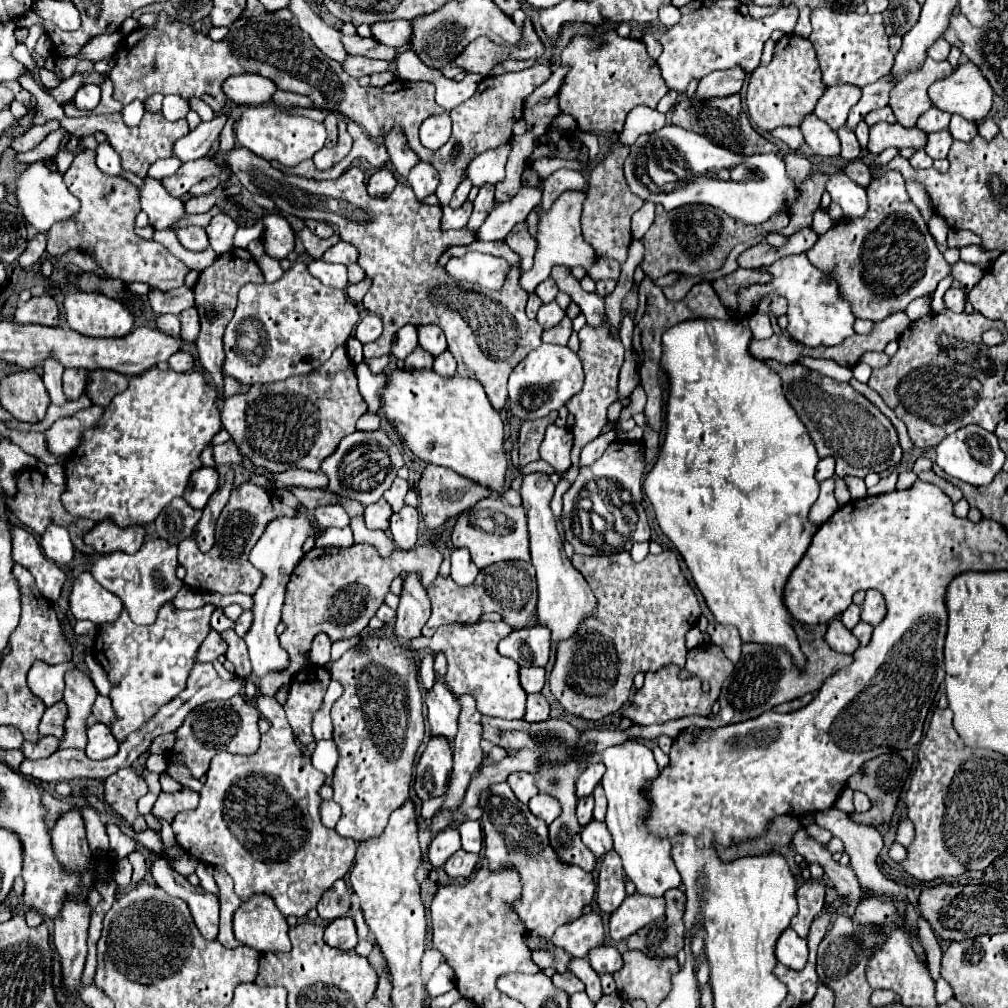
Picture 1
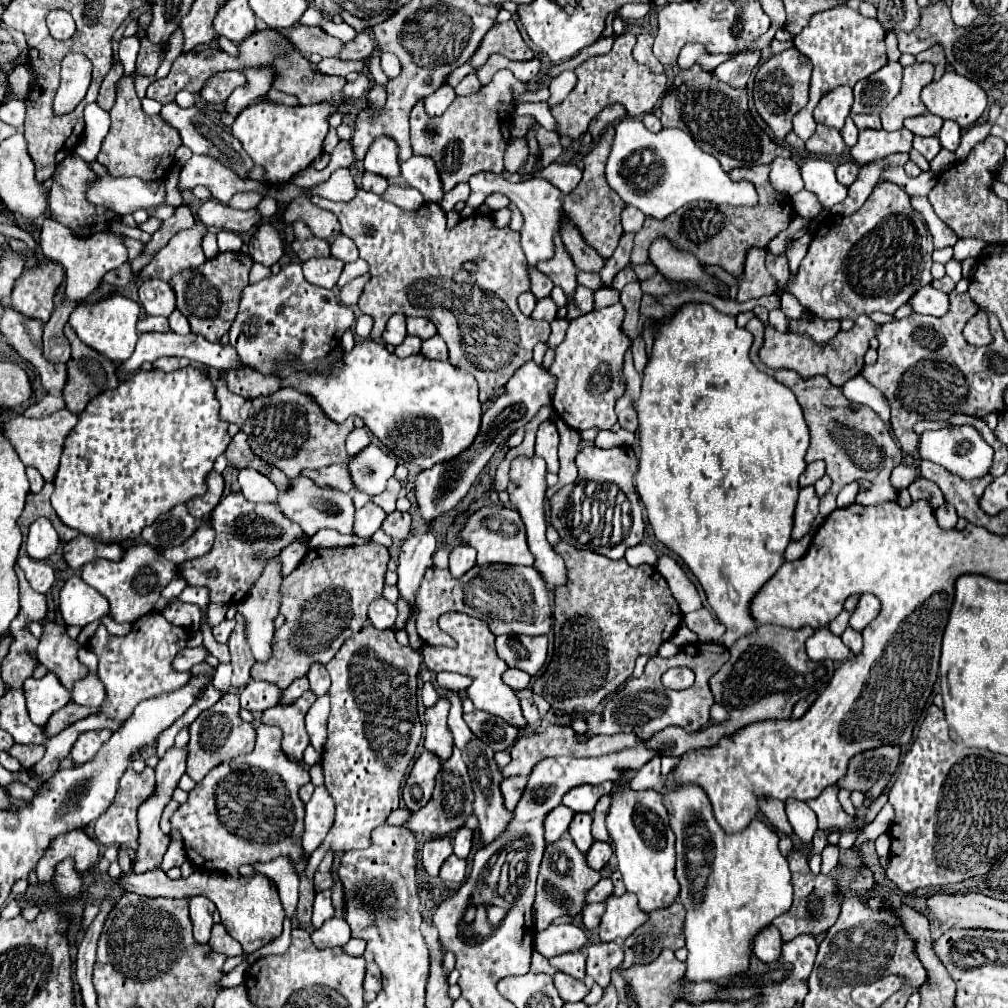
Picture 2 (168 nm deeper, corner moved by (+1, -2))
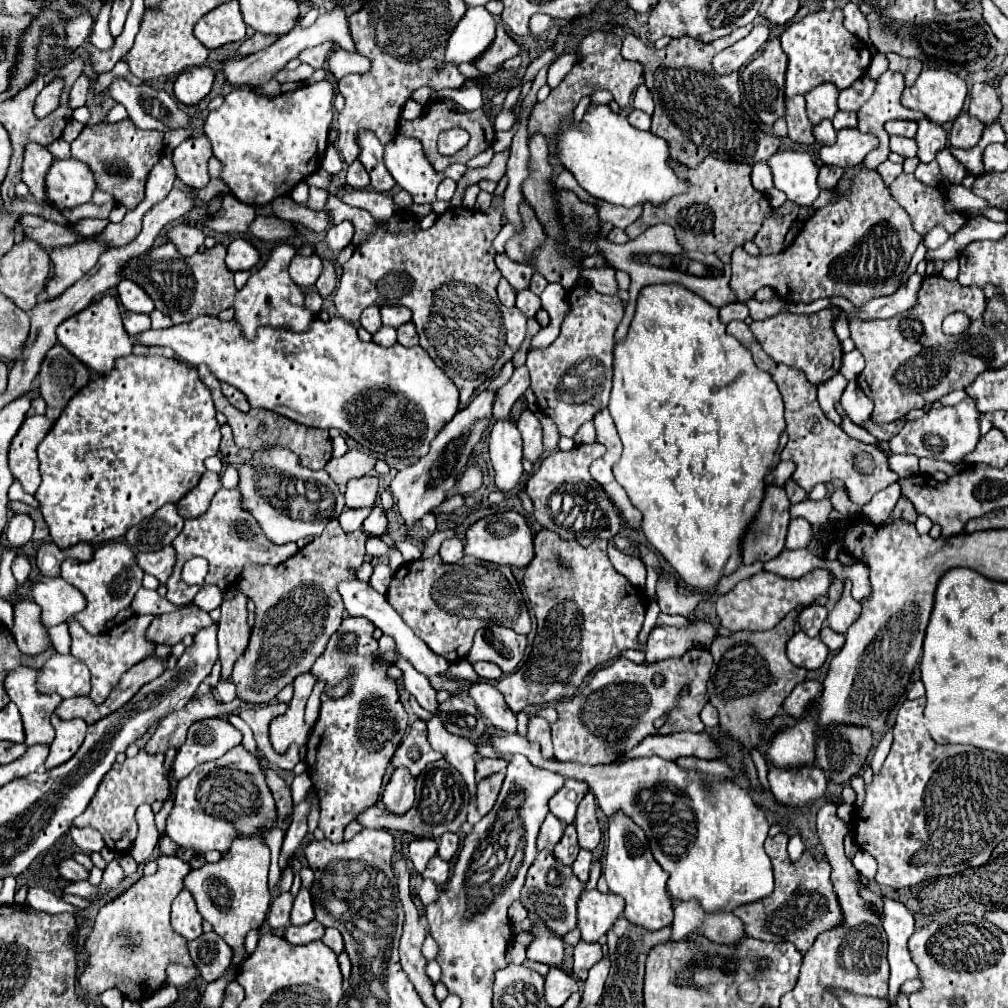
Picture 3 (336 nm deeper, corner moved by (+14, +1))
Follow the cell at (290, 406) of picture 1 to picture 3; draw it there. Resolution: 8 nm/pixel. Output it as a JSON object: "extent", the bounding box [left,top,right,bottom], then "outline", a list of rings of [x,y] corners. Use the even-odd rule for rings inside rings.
{"extent":[199,364,331,470],"outline":[[[201,364],[199,368],[199,378],[201,382],[209,388],[215,408],[217,412],[223,412],[227,416],[227,424],[233,430],[233,440],[239,448],[247,448],[251,452],[261,452],[265,450],[265,446],[285,446],[289,450],[293,450],[293,454],[299,456],[301,466],[317,470],[323,468],[325,462],[331,458],[331,436],[329,430],[317,430],[317,428],[309,428],[309,426],[301,426],[299,422],[289,422],[289,418],[281,418],[281,414],[273,414],[271,410],[249,410],[249,412],[241,412],[235,406],[229,404],[229,400],[223,396],[221,388],[219,388],[219,380],[209,372],[209,368],[205,364]]]}

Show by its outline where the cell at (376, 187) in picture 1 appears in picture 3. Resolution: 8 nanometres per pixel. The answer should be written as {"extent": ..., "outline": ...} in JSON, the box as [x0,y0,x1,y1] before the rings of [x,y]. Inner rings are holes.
{"extent":[347,160,369,190],"outline":[[[355,160],[349,170],[347,170],[347,184],[361,190],[361,188],[367,188],[369,186],[369,174],[367,170],[363,168],[363,164],[359,160]]]}

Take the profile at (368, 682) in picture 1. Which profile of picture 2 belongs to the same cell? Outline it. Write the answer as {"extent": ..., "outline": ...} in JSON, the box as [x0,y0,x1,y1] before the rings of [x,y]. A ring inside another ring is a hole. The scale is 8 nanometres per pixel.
{"extent":[296,625,422,925],"outline":[[[372,625],[360,629],[360,633],[352,635],[344,641],[340,651],[334,659],[326,665],[332,687],[330,687],[330,717],[328,717],[328,739],[322,749],[322,769],[326,779],[326,789],[336,803],[336,819],[332,829],[328,831],[322,845],[310,855],[308,869],[300,877],[300,901],[296,909],[298,925],[308,925],[312,917],[312,903],[314,903],[314,885],[312,877],[328,849],[336,853],[344,853],[346,849],[364,849],[370,845],[370,833],[378,825],[386,821],[386,817],[398,809],[400,803],[400,781],[408,763],[414,757],[414,751],[422,737],[422,725],[416,711],[416,675],[420,667],[420,653],[402,647],[392,629],[380,631]]]}

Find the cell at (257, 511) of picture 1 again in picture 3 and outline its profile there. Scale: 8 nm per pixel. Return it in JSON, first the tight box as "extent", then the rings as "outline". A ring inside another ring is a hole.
{"extent":[165,488,299,606],"outline":[[[227,488],[217,490],[205,514],[185,520],[185,528],[173,540],[173,546],[177,550],[177,562],[165,586],[167,586],[167,600],[179,606],[193,602],[195,594],[201,590],[199,586],[187,586],[181,580],[181,568],[193,556],[203,556],[209,560],[209,574],[205,578],[205,584],[215,584],[217,588],[227,590],[231,586],[237,586],[245,564],[281,564],[299,550],[295,542],[289,542],[283,546],[269,542],[269,538],[261,534],[261,526],[257,526],[257,520],[253,518],[253,514],[247,514],[247,510],[243,508],[241,492],[227,490]]]}

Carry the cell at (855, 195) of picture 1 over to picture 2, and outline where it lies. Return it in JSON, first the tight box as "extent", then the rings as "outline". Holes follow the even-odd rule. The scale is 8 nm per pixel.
{"extent":[800,159,848,207],"outline":[[[808,159],[800,165],[800,175],[804,181],[804,189],[814,193],[822,207],[832,207],[842,203],[848,195],[848,189],[836,181],[834,165],[824,159]]]}

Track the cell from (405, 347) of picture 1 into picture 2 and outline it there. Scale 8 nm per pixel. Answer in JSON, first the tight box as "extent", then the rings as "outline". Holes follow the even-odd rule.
{"extent":[382,313,406,345],"outline":[[[400,313],[392,315],[386,323],[386,329],[382,333],[382,339],[384,343],[390,343],[390,345],[400,345],[406,337],[406,317],[402,317]]]}

